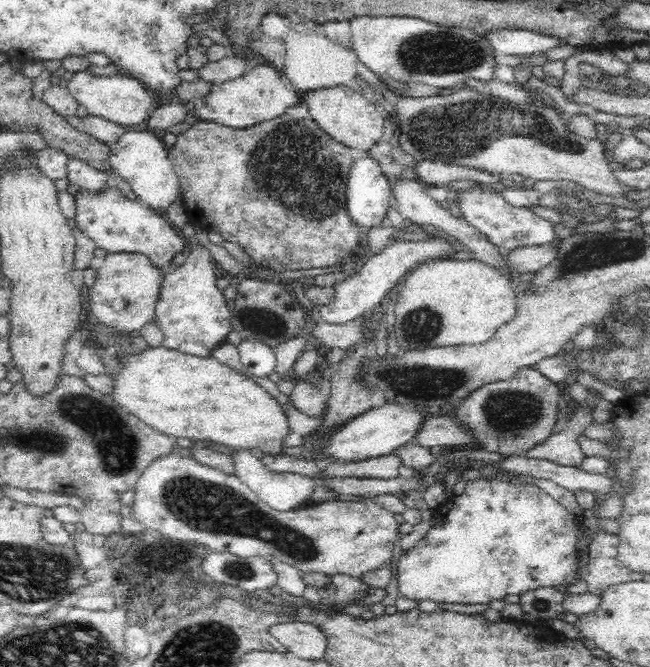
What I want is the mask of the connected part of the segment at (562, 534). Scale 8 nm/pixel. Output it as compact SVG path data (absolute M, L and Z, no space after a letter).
M497 476L476 478L468 481L465 488L460 496L452 496L433 512L428 534L400 556L397 587L400 596L413 602L430 599L438 604L489 604L540 587L564 589L574 585L579 560L577 542L583 531L580 518L533 483L502 481Z

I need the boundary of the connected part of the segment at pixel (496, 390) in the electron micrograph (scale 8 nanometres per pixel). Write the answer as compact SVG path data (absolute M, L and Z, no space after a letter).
M522 367L510 380L477 388L458 403L454 414L462 425L470 427L478 435L484 449L510 457L534 448L554 433L558 397L556 383L534 367Z

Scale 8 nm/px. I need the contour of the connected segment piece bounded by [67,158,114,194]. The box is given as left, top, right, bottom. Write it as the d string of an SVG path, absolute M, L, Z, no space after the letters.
M70 158L67 165L67 178L72 184L76 184L82 190L88 192L102 192L106 188L113 188L112 179L106 172L92 168L83 161Z

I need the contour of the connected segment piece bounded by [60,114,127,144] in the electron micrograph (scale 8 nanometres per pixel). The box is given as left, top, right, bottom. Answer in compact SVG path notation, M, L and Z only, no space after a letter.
M77 114L74 116L62 115L60 117L66 124L78 130L78 132L93 136L96 140L104 144L115 143L127 131L123 126L90 114L84 118L79 117Z

